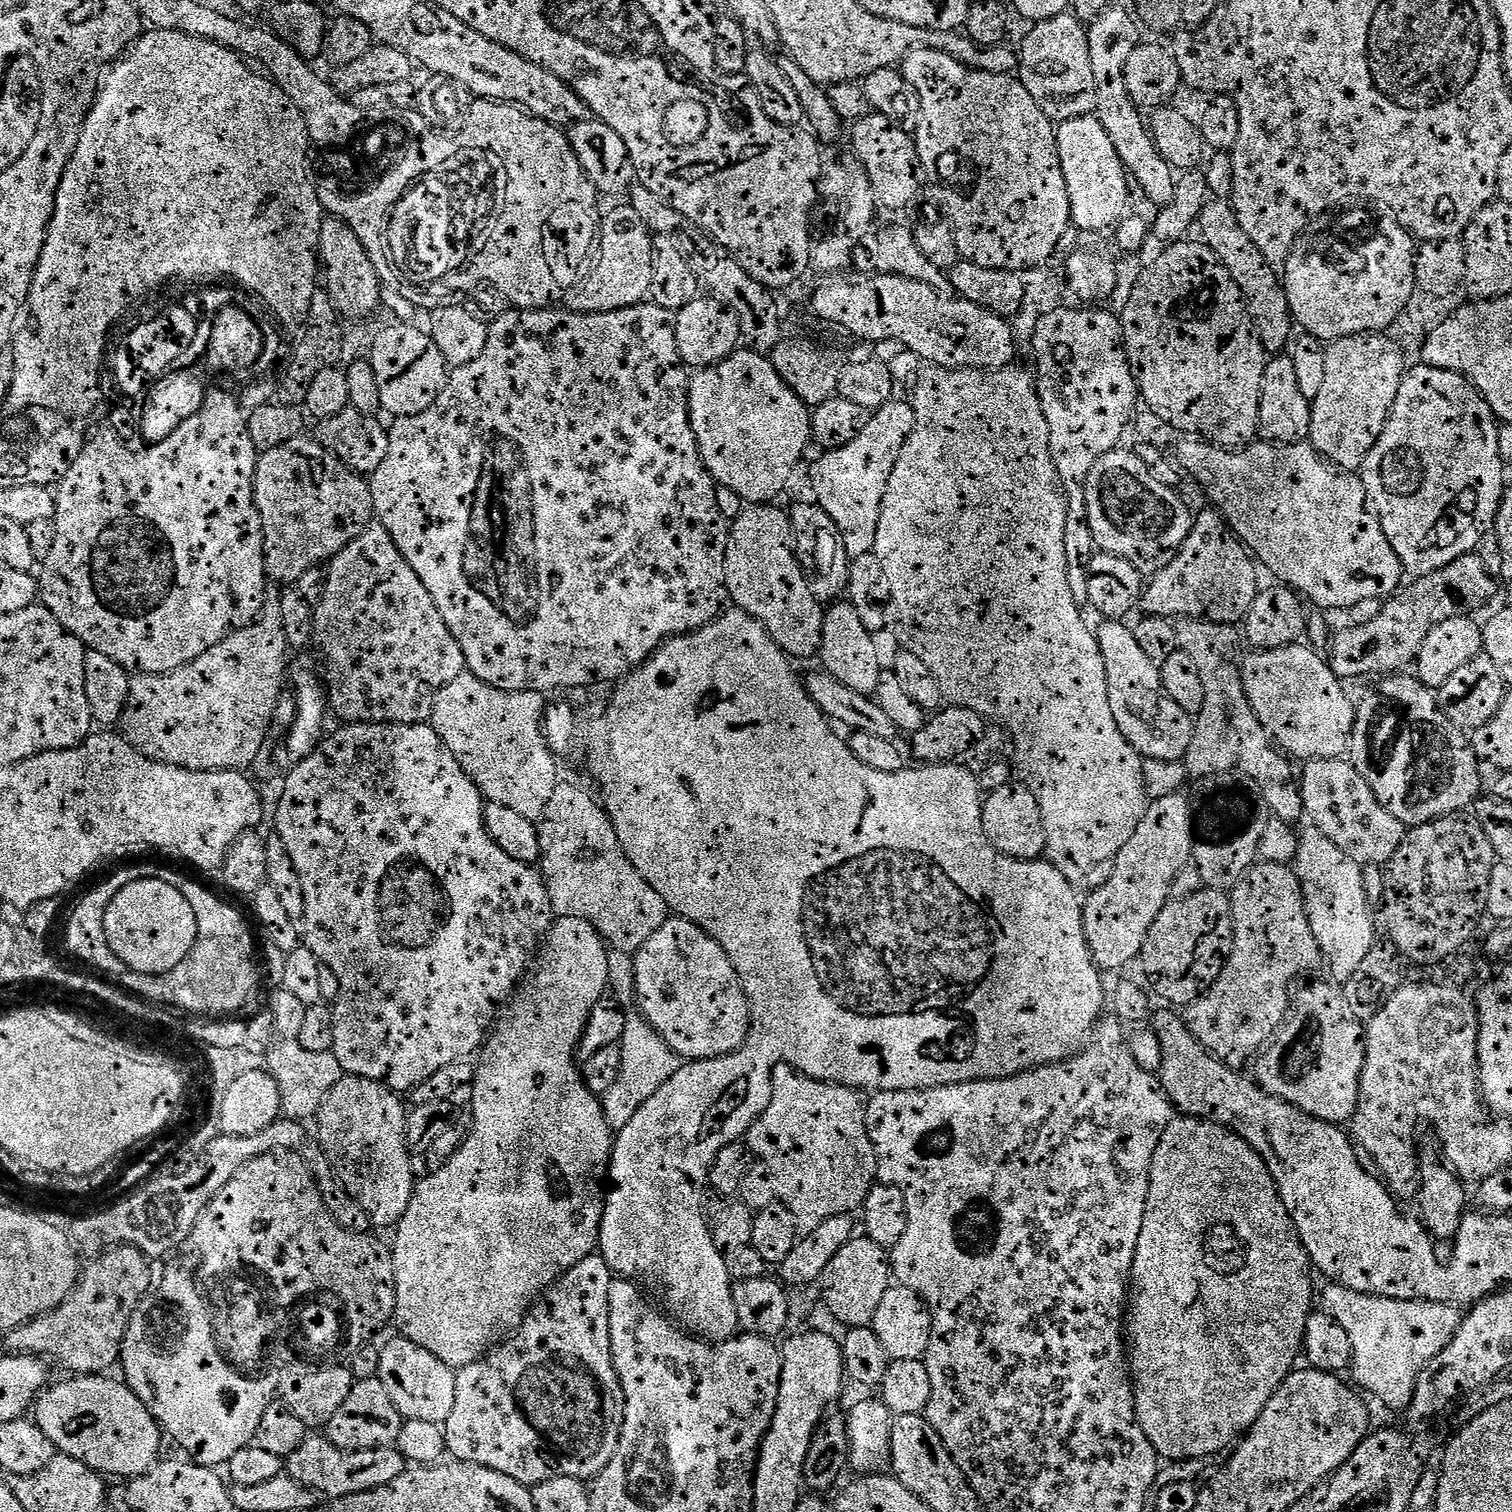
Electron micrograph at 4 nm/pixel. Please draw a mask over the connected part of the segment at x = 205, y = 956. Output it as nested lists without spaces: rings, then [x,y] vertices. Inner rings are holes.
[[[140,864],[136,872],[132,868],[120,868],[113,876],[105,878],[101,884],[96,884],[80,900],[80,905],[72,912],[68,925],[64,928],[64,944],[84,964],[97,968],[105,977],[113,981],[126,971],[127,966],[110,950],[104,939],[104,912],[108,904],[114,899],[121,887],[140,878],[152,878],[166,882],[190,902],[194,910],[194,918],[198,922],[198,934],[190,954],[190,970],[188,970],[188,1014],[195,1014],[198,1010],[223,1010],[242,1006],[253,998],[252,991],[256,988],[260,976],[256,973],[256,944],[252,941],[252,928],[232,904],[227,904],[220,896],[215,896],[208,888],[203,888],[196,880],[191,880],[186,873],[176,872],[172,868],[156,868],[152,864]]]

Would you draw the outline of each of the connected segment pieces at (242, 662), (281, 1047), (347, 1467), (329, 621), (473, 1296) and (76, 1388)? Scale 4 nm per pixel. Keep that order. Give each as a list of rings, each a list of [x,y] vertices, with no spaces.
[[[265,587],[264,608],[251,624],[236,629],[225,640],[206,650],[206,654],[183,664],[178,670],[133,675],[128,681],[128,701],[122,721],[124,739],[151,760],[190,770],[235,772],[251,769],[266,747],[272,715],[282,695],[284,663],[290,654],[287,636],[283,632],[279,598],[276,588]]]
[[[284,1038],[273,1043],[265,1057],[266,1070],[278,1084],[281,1113],[287,1119],[299,1122],[313,1119],[330,1089],[344,1075],[343,1068],[332,1052],[307,1051],[294,1038]]]
[[[305,1435],[299,1446],[286,1457],[287,1475],[317,1494],[335,1498],[375,1489],[393,1481],[398,1473],[404,1472],[406,1461],[395,1446],[367,1448],[366,1450],[342,1450],[328,1440],[327,1435]]]
[[[373,523],[364,529],[359,536],[354,537],[344,549],[333,556],[326,568],[325,590],[321,598],[314,604],[314,644],[320,647],[324,655],[324,676],[322,684],[326,689],[326,704],[334,715],[345,725],[350,724],[422,724],[432,719],[432,704],[436,701],[436,695],[458,674],[466,671],[462,646],[450,634],[446,622],[442,622],[442,614],[438,614],[438,606],[434,606],[434,598],[430,598],[430,590],[422,586],[422,578],[414,574],[410,562],[402,558],[398,546],[394,546],[394,538],[380,523]]]
[[[560,916],[553,919],[546,935],[543,937],[542,943],[539,945],[538,951],[535,953],[534,959],[531,961],[530,967],[525,971],[516,991],[512,993],[510,999],[503,1005],[502,1011],[497,1015],[482,1047],[479,1049],[478,1057],[480,1056],[480,1061],[477,1062],[476,1073],[472,1076],[472,1125],[466,1128],[466,1131],[463,1133],[456,1153],[445,1164],[442,1164],[437,1172],[428,1172],[425,1175],[425,1180],[424,1177],[417,1179],[412,1190],[410,1202],[406,1206],[406,1214],[402,1214],[400,1223],[395,1225],[394,1233],[396,1232],[396,1241],[391,1241],[390,1244],[392,1261],[394,1262],[394,1286],[396,1287],[396,1315],[394,1317],[394,1324],[400,1327],[399,1335],[403,1339],[422,1346],[422,1350],[430,1350],[430,1354],[434,1354],[434,1358],[446,1362],[446,1366],[450,1366],[454,1370],[480,1359],[497,1341],[507,1337],[515,1329],[516,1325],[523,1320],[524,1315],[528,1313],[528,1309],[532,1307],[534,1301],[543,1293],[544,1289],[548,1285],[553,1284],[566,1270],[573,1268],[579,1260],[593,1255],[594,1249],[597,1247],[598,1216],[595,1211],[592,1213],[592,1179],[595,1178],[596,1171],[599,1168],[601,1171],[610,1159],[614,1132],[613,1129],[608,1129],[610,1121],[604,1115],[601,1097],[588,1088],[581,1076],[581,1069],[578,1067],[578,1057],[576,1058],[576,1039],[582,1036],[582,1033],[585,1031],[588,1015],[592,1012],[592,1007],[596,1005],[597,1000],[605,995],[606,989],[609,987],[608,953],[609,951],[606,949],[604,940],[594,930],[594,926],[590,926],[590,922],[586,922],[582,918],[574,918],[573,916]]]
[[[76,1374],[71,1378],[64,1378],[68,1380],[58,1381],[57,1384],[49,1383],[34,1400],[34,1419],[42,1434],[50,1438],[57,1453],[74,1458],[108,1478],[140,1476],[145,1469],[157,1463],[161,1455],[162,1429],[150,1410],[146,1410],[138,1394],[130,1391],[123,1379],[111,1380],[110,1377],[108,1374]]]

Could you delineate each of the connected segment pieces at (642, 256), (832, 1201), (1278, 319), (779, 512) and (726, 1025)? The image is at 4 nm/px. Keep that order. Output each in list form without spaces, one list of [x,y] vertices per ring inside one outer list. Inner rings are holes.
[[[621,202],[605,216],[603,213],[598,220],[596,265],[589,267],[583,279],[568,293],[567,307],[573,312],[609,312],[641,303],[648,291],[652,237],[653,233],[648,231],[646,222],[642,222],[632,204]]]
[[[777,1063],[770,1072],[770,1087],[767,1089],[768,1105],[760,1112],[760,1117],[748,1128],[748,1142],[746,1148],[749,1153],[757,1156],[769,1181],[771,1191],[779,1203],[786,1206],[786,1210],[792,1216],[793,1221],[816,1220],[819,1216],[828,1216],[831,1212],[840,1212],[848,1204],[852,1196],[852,1183],[856,1180],[856,1171],[860,1168],[860,1152],[856,1149],[856,1124],[858,1128],[858,1104],[856,1108],[857,1093],[843,1084],[827,1084],[824,1080],[811,1080],[803,1072],[797,1072],[791,1064]]]
[[[1223,198],[1207,199],[1200,207],[1196,225],[1200,228],[1198,232],[1201,239],[1220,260],[1246,302],[1261,343],[1267,349],[1283,347],[1292,323],[1275,267],[1252,245],[1251,239],[1240,229],[1229,204]]]
[[[756,502],[751,506],[741,507],[731,521],[732,529],[727,529],[726,539],[722,544],[722,571],[724,574],[724,592],[732,599],[731,603],[741,612],[750,614],[774,638],[774,642],[789,657],[804,656],[813,651],[820,639],[820,627],[824,621],[821,601],[810,590],[804,571],[796,560],[790,543],[788,512],[785,509],[771,508],[771,503]]]
[[[679,918],[665,920],[636,949],[632,966],[635,1007],[681,1061],[727,1056],[743,1045],[750,1027],[748,999],[740,989],[740,980],[722,946],[714,938],[707,936],[698,925]]]

